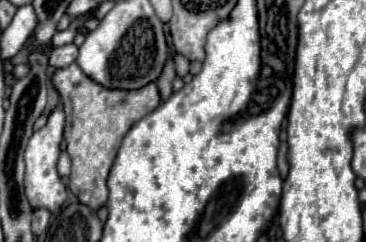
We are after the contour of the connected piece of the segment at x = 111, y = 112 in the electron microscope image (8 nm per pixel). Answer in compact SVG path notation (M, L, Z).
M71 63L65 69L57 69L51 77L51 83L61 97L67 119L65 141L67 153L73 163L69 175L69 189L83 205L87 205L91 211L97 211L107 203L107 175L111 171L113 159L119 151L125 133L161 103L157 85L149 83L147 87L137 91L111 91L83 75L77 63Z

